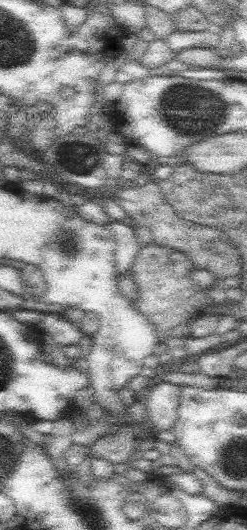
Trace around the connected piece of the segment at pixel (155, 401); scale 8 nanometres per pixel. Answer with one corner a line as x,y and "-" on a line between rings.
161,382
148,389
146,401
149,422
157,435
171,430
178,418
179,398
169,399
169,383

